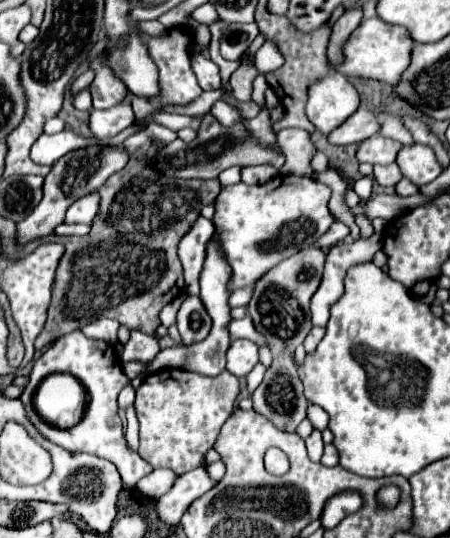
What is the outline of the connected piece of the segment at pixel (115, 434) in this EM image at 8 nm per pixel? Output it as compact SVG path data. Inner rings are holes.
M72 331L60 339L56 339L44 353L42 357L36 361L32 373L30 373L30 383L28 387L25 387L20 397L20 401L24 403L26 411L28 411L28 419L36 425L36 429L40 433L44 433L46 439L50 439L52 443L72 451L72 453L90 453L90 455L98 455L98 457L104 457L104 459L110 459L120 475L122 475L122 481L128 485L128 487L136 487L136 483L146 477L154 467L148 465L136 451L132 451L124 439L124 431L122 431L122 423L120 423L120 417L118 417L118 403L116 403L116 397L120 393L120 389L124 385L128 385L130 379L124 375L122 371L122 365L116 357L116 347L114 345L108 345L106 341L96 341L96 339L90 339L86 335L82 335L80 331ZM50 373L70 373L74 377L78 377L78 381L86 387L88 391L88 405L86 405L86 411L84 411L84 417L78 425L70 427L70 429L60 429L60 427L54 427L50 423L46 423L34 409L32 405L32 397L34 397L34 389L38 389L38 385L42 383L42 379Z

